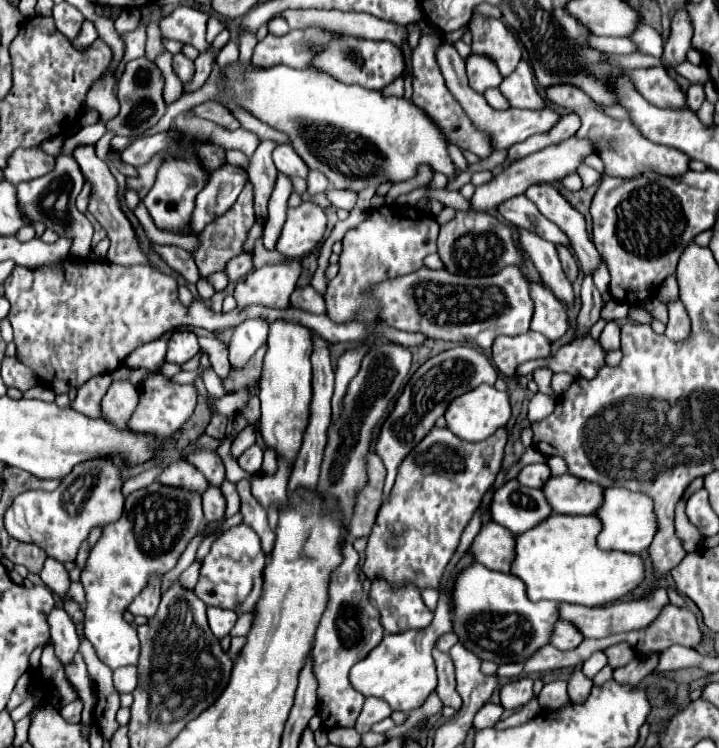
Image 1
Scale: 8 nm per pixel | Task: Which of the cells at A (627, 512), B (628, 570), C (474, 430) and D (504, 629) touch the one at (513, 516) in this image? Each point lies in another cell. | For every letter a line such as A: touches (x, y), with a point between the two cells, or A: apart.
A: apart
B: touches (536, 524)
C: apart
D: apart

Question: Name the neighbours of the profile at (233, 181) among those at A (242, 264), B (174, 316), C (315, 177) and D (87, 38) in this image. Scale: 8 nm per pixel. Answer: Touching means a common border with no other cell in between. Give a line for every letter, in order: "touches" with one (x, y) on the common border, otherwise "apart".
A: apart
B: apart
C: apart
D: apart

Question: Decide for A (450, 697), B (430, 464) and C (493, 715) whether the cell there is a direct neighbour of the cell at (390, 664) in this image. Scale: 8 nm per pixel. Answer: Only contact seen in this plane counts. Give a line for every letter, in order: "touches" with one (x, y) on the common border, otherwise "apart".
A: touches (435, 666)
B: touches (460, 537)
C: apart

